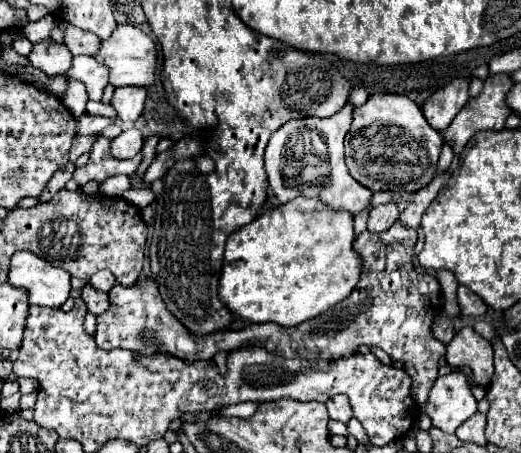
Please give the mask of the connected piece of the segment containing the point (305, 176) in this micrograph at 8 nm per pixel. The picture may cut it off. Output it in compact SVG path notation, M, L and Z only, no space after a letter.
M346 104L340 112L336 112L330 118L302 118L302 120L290 120L286 122L278 132L272 134L268 146L266 146L266 172L268 172L268 180L270 180L270 190L274 194L274 198L284 204L294 200L296 196L306 196L306 198L320 198L322 202L332 204L332 208L344 208L352 214L358 214L364 208L372 208L370 206L370 198L372 192L368 188L364 188L362 184L358 184L348 172L346 172L346 164L344 164L344 136L350 130L350 122L352 122L352 112L354 106Z

